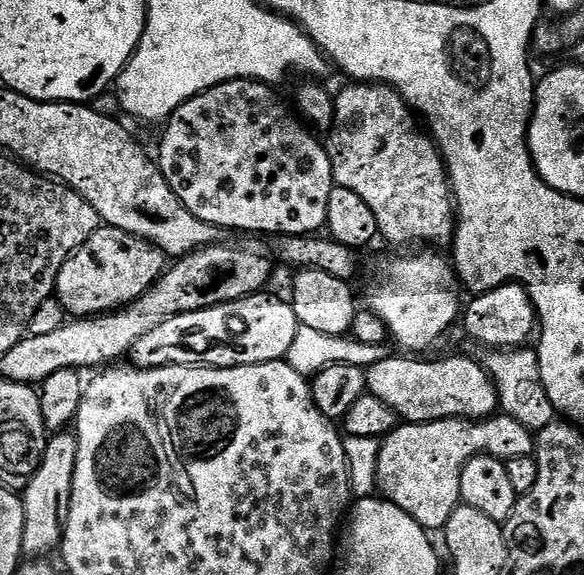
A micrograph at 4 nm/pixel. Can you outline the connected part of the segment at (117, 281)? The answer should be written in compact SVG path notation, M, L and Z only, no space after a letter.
M102 225L63 264L55 297L73 318L100 316L120 310L143 296L167 269L167 255L157 246L114 226Z

